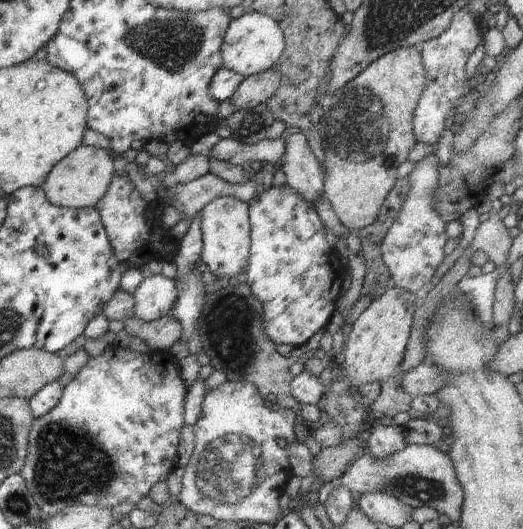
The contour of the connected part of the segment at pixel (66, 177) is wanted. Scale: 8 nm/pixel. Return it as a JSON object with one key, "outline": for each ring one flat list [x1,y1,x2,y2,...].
{"outline":[[83,144,53,166,41,189,49,203,56,206,73,209,93,208,107,191,110,179,117,169,115,157,109,151]]}

